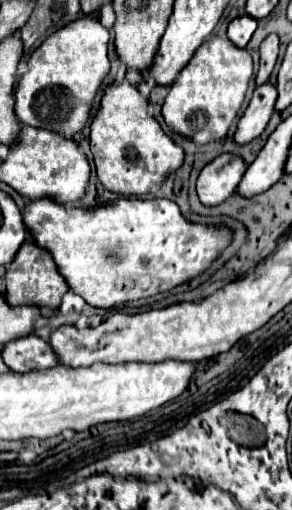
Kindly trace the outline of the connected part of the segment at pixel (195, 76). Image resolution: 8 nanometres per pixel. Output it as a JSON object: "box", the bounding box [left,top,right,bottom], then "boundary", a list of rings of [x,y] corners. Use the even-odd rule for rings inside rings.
{"box":[163,36,253,146],"boundary":[[[213,36],[205,40],[171,84],[163,104],[165,124],[173,132],[193,140],[197,146],[225,138],[243,104],[251,74],[253,60],[245,48],[235,46],[229,38]]]}

